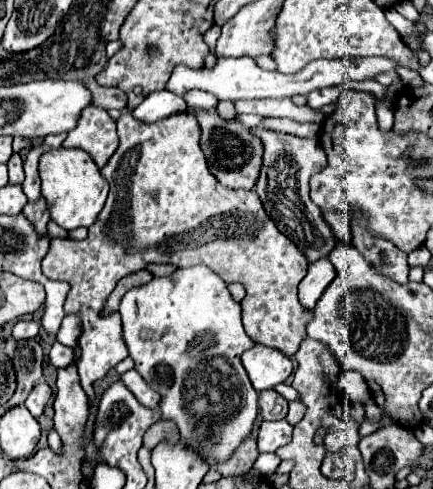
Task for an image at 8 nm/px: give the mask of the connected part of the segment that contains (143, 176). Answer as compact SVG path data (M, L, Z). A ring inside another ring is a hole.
M123 111L117 119L117 133L121 145L101 169L101 175L107 179L111 191L99 219L89 227L89 235L83 241L51 239L49 253L43 259L43 273L49 279L67 281L71 285L65 299L65 313L79 315L81 319L79 347L83 353L77 361L77 369L89 399L93 399L93 381L103 379L111 367L127 357L127 347L121 339L121 317L119 313L103 315L103 305L121 277L145 269L147 263L171 263L175 267L207 265L225 283L243 283L247 289L247 295L241 301L245 333L253 341L265 343L293 357L299 343L307 337L307 321L313 319L313 311L303 307L297 299L297 285L307 273L309 263L305 255L289 239L285 239L285 235L279 233L275 223L267 217L257 193L245 189L233 191L217 183L217 179L209 173L205 155L199 147L201 131L193 113L179 113L153 125L145 125L137 119L125 121Z

